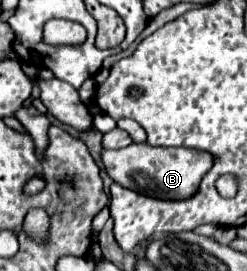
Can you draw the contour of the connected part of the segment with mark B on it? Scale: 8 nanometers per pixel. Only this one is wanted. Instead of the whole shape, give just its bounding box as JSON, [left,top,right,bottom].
[103,142,213,200]

